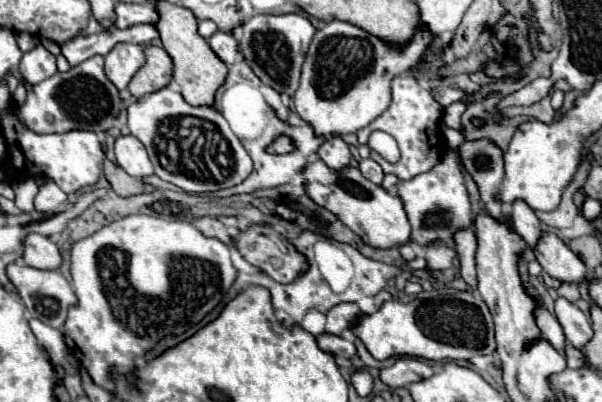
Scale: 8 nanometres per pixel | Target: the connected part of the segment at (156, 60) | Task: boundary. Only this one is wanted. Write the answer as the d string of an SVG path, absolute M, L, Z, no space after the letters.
M149 45L145 47L145 55L147 55L145 67L141 67L141 71L137 71L137 75L129 83L129 91L137 99L167 87L169 81L173 79L171 57L163 47Z

